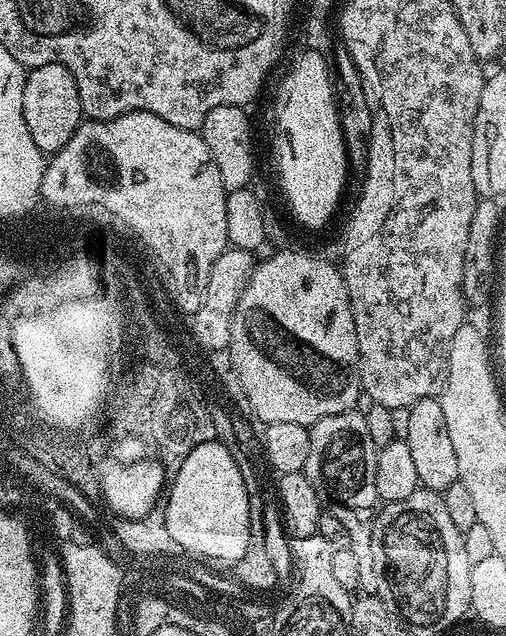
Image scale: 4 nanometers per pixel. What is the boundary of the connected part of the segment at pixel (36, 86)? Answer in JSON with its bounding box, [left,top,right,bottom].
[22,63,82,154]

